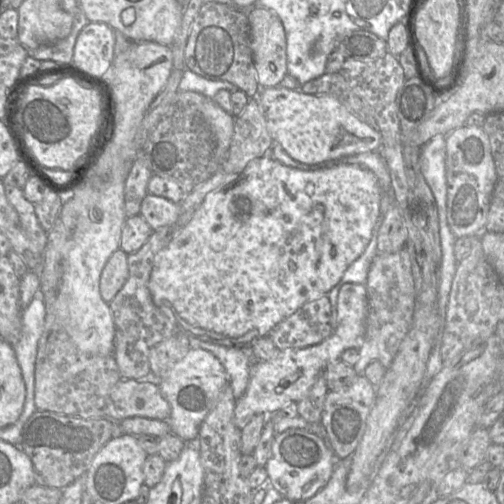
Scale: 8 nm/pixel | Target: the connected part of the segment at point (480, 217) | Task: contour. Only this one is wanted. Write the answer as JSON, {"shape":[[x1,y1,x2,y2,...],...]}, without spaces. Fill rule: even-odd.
{"shape":[[464,125,446,137,447,222,458,237,478,236,485,231,490,199,499,180,489,138,482,127]]}

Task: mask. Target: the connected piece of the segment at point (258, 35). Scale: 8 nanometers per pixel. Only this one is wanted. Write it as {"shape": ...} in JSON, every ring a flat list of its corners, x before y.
{"shape":[[259,7,248,13,251,49,260,88,280,85,287,74,286,35,278,16]]}

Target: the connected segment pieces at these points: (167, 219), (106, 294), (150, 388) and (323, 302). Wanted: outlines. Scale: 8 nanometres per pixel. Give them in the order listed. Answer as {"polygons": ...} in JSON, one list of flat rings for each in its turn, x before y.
{"polygons":[[[148,193,141,203,140,215,155,231,177,221,180,215,180,204]],[[118,248,108,259,100,277,100,294,110,303,129,277,128,254]],[[121,379,112,389,105,417,120,422,128,417,145,417,166,420,171,406,162,395,158,381]],[[328,296,310,300,275,325,268,337,280,350,319,344,332,333]]]}

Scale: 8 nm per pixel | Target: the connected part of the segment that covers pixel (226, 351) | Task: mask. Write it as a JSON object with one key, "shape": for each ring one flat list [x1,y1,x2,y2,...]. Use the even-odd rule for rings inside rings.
{"shape":[[187,332,190,338,190,348,201,348,211,352,223,365,228,374,228,383,234,393,236,400,246,391,250,380,250,367,252,357,250,350,247,353,247,347,229,347,217,345,202,341,190,332]]}

